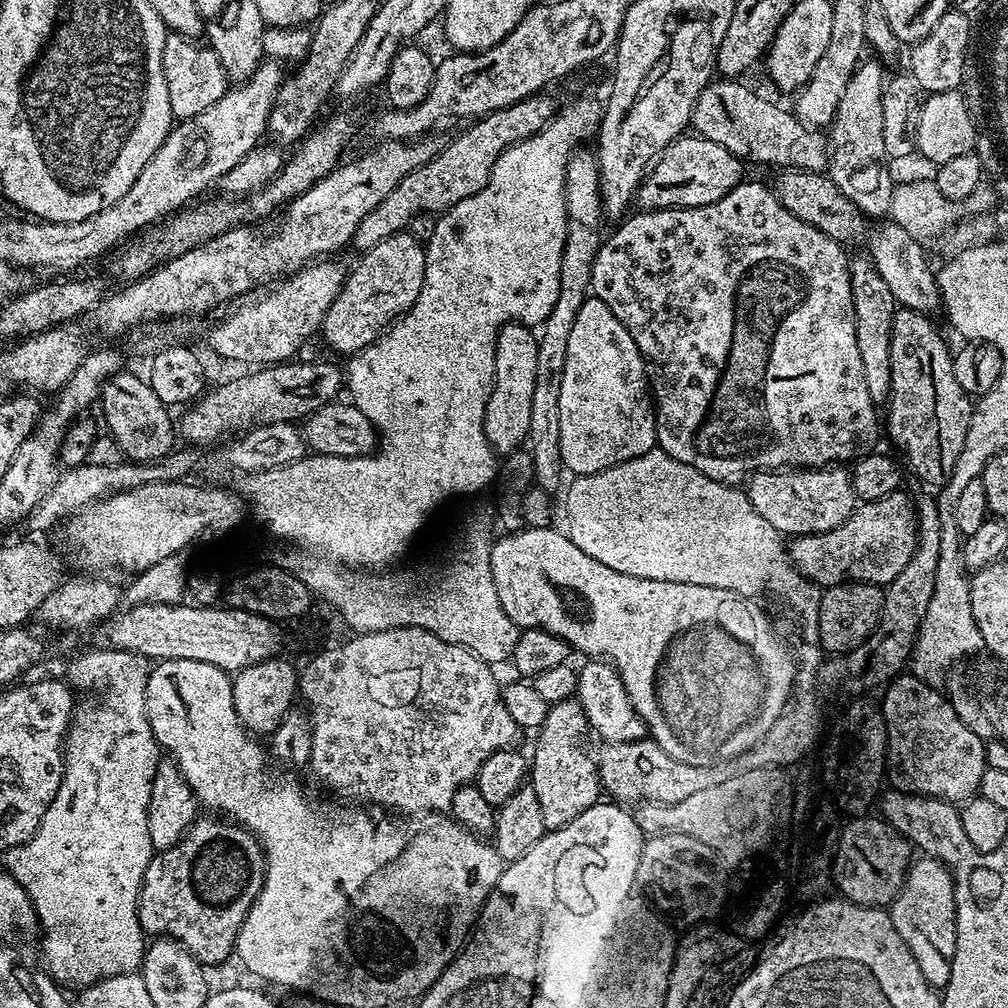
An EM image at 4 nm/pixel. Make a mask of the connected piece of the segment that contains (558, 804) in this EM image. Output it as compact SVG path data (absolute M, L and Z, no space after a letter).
M579 699L563 700L551 705L544 719L544 724L539 728L536 740L536 749L530 752L530 786L538 797L538 810L542 810L542 822L545 829L555 830L565 828L578 814L590 810L601 799L602 789L597 763L588 757L588 752L583 748L584 732L589 731L588 720Z

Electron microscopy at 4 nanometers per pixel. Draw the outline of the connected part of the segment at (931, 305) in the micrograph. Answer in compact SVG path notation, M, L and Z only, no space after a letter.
M888 220L869 232L866 246L869 260L878 270L883 282L889 287L899 307L925 314L932 314L932 311L941 307L939 281L935 271L932 272L928 266L921 241L916 240L908 231Z

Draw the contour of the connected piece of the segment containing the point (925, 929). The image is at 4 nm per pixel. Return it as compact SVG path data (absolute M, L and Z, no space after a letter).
M919 858L911 861L900 893L890 905L894 930L906 942L922 978L928 985L940 990L948 983L954 946L956 945L956 903L954 902L952 876L939 860Z

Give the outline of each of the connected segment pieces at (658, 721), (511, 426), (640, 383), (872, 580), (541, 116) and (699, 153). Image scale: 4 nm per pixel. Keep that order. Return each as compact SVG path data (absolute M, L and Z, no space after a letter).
M525 527L518 532L501 535L493 543L490 570L494 578L494 586L498 590L498 602L502 602L502 610L506 610L506 614L514 621L516 627L521 630L540 628L542 631L548 631L556 635L558 639L564 640L572 650L580 651L584 658L606 658L607 663L612 665L624 683L624 691L632 703L633 710L636 711L639 723L643 727L644 724L648 727L647 735L670 758L684 762L686 766L710 768L733 760L743 752L749 752L764 737L766 730L770 730L770 726L774 726L774 722L784 715L786 705L789 703L788 695L792 692L792 683L796 680L796 664L792 661L787 646L776 637L771 622L764 617L763 612L756 605L759 603L747 596L740 596L737 592L722 590L714 586L658 582L622 574L618 570L610 570L610 566L602 566L602 562L578 550L578 546L574 546L574 542L569 540L563 531L556 531L555 527Z
M519 323L504 324L497 336L493 384L484 415L484 433L493 453L512 453L527 441L530 405L534 399L534 366L538 363L537 339L531 327Z
M595 298L585 300L582 310L578 310L578 318L574 318L574 330L570 330L566 366L562 370L562 390L558 394L558 430L560 457L573 477L598 474L657 447L656 414L644 359L634 338L630 338L626 326L622 326L610 306Z
M897 490L882 499L859 503L851 518L832 531L795 537L788 553L801 576L824 588L843 583L846 577L859 583L886 586L913 556L917 535L913 499L909 499L904 490Z
M548 94L528 96L524 100L514 102L508 108L503 108L497 112L489 112L488 115L479 117L471 125L473 128L469 132L462 133L453 144L445 143L441 147L439 156L434 157L429 164L424 164L418 170L414 170L406 178L402 178L402 182L398 182L395 190L386 194L386 198L382 198L382 202L378 202L378 206L374 210L370 210L370 214L366 214L366 218L362 218L362 222L358 222L354 237L355 247L360 247L360 250L373 248L378 242L390 238L395 232L405 231L409 227L408 223L419 212L443 213L445 210L453 208L458 202L462 202L466 198L470 198L475 192L482 190L490 178L494 162L498 162L498 158L504 151L512 147L513 144L520 143L521 140L529 139L543 132L548 127L553 119L554 111L552 112L551 98L544 95Z
M683 136L662 152L637 192L637 203L646 210L661 208L697 208L720 201L739 185L745 165L739 157L730 154L704 137Z

